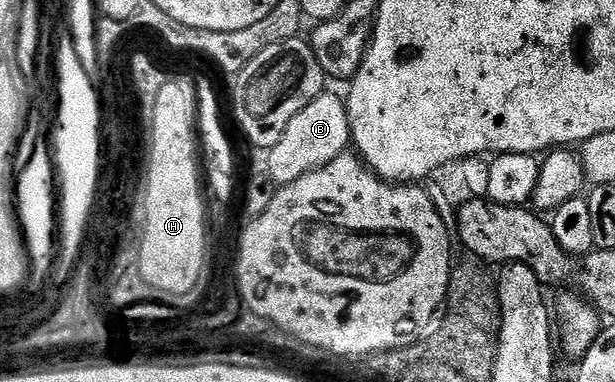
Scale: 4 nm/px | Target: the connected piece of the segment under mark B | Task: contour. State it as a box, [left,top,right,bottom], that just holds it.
[265,92,351,186]

